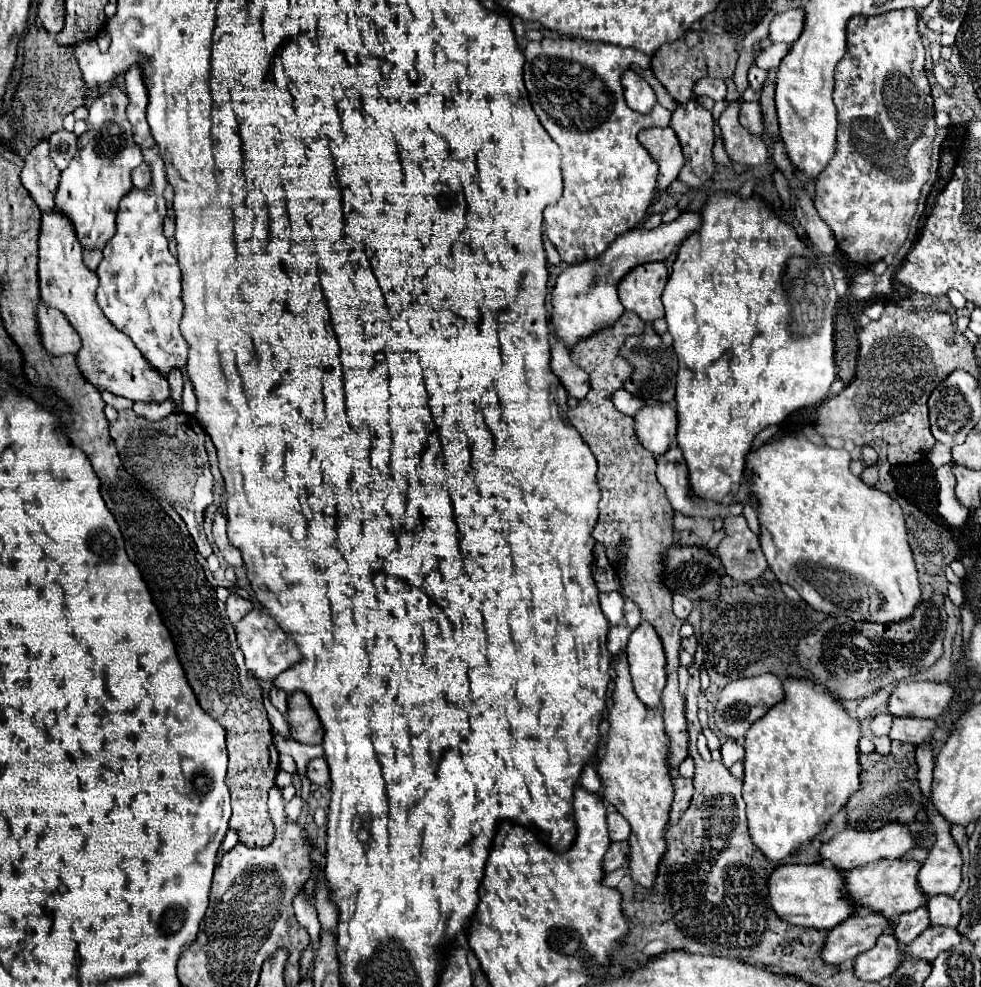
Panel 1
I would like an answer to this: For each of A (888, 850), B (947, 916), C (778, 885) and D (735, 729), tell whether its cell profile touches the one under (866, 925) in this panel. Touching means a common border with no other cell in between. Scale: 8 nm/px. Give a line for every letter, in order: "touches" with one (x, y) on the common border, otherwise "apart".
A: apart
B: apart
C: touches (839, 922)
D: apart

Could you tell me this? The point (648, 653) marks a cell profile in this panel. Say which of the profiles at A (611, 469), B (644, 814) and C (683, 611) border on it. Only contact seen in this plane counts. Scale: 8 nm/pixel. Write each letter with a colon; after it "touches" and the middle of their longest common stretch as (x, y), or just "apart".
A: touches (664, 654)
B: touches (633, 686)
C: apart

